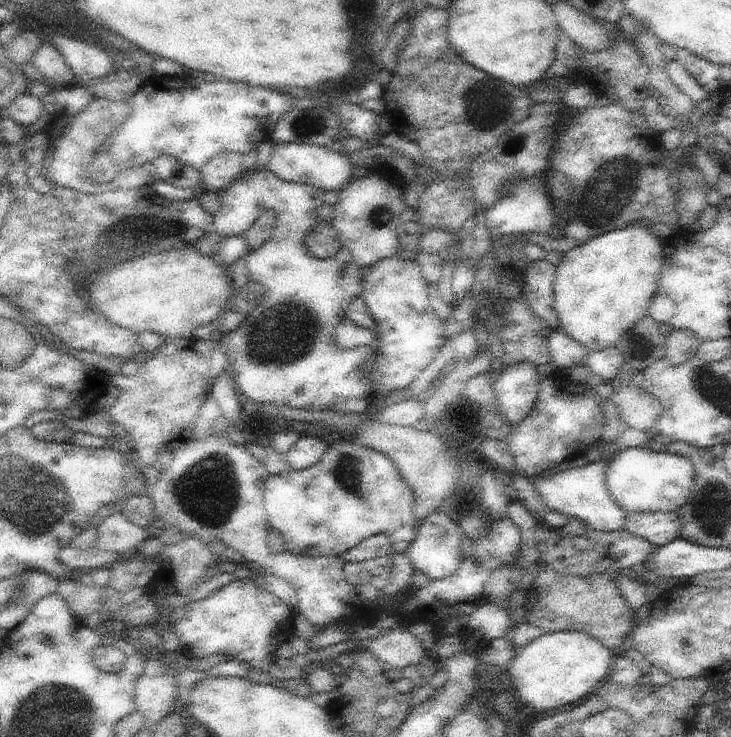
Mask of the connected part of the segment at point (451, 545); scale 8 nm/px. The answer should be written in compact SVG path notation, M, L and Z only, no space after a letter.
M431 512L423 522L419 522L417 536L405 554L411 558L415 572L423 572L429 580L445 580L461 566L467 544L469 542L463 538L463 528L457 522L453 522L445 512Z

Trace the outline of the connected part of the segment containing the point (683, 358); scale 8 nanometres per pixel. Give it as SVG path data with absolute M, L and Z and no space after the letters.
M675 330L675 332L667 334L663 358L669 360L669 364L673 364L673 366L681 366L697 356L697 350L701 344L703 344L703 340L697 338L691 330Z

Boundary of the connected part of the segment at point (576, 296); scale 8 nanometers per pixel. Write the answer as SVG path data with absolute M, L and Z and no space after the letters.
M633 222L565 252L557 266L553 288L553 310L563 328L561 332L583 344L589 352L617 346L623 332L649 314L665 260L661 242L651 232L651 226Z

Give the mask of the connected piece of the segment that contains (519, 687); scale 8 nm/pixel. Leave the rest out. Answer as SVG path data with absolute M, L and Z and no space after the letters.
M551 632L551 634L543 634L537 640L533 640L531 644L527 644L525 648L521 648L519 652L515 652L515 658L509 662L509 678L513 684L513 694L517 696L517 700L525 702L527 706L533 706L537 712L543 710L553 710L553 708L561 708L565 704L573 704L573 702L581 702L585 700L589 694L595 692L595 684L601 680L609 678L609 670L613 668L613 656L611 650L605 648L597 638L593 638L591 634L585 632Z

